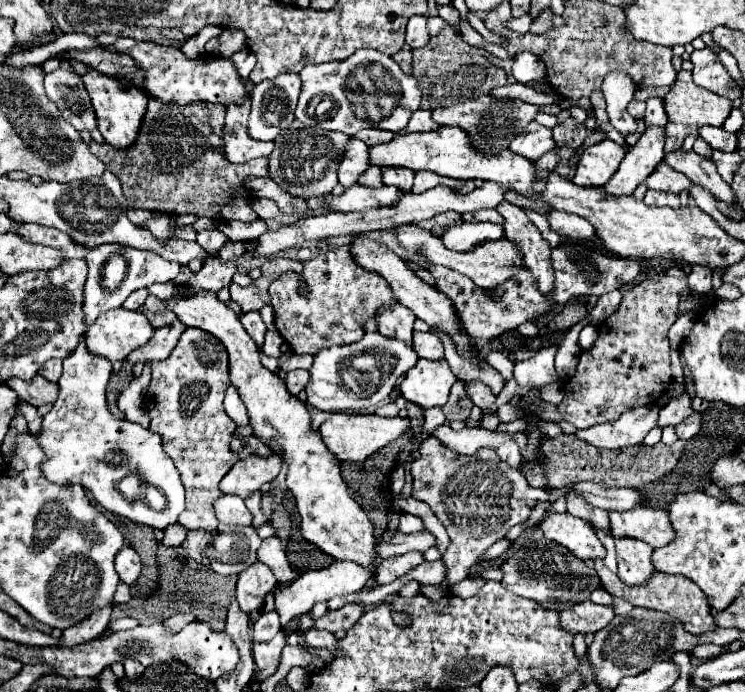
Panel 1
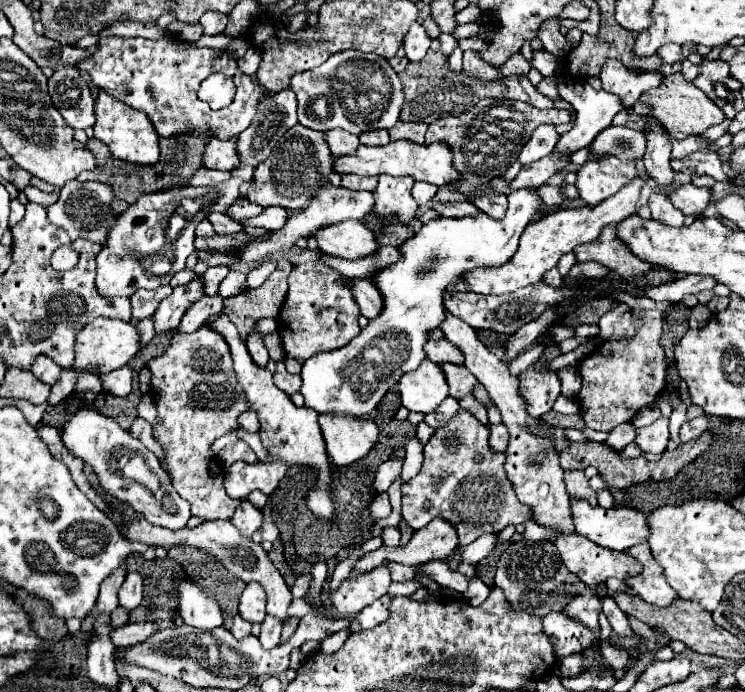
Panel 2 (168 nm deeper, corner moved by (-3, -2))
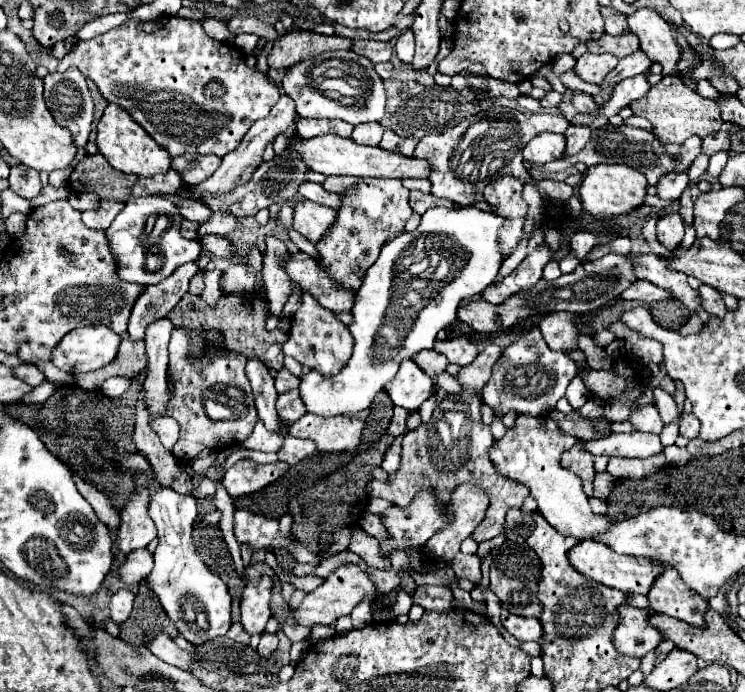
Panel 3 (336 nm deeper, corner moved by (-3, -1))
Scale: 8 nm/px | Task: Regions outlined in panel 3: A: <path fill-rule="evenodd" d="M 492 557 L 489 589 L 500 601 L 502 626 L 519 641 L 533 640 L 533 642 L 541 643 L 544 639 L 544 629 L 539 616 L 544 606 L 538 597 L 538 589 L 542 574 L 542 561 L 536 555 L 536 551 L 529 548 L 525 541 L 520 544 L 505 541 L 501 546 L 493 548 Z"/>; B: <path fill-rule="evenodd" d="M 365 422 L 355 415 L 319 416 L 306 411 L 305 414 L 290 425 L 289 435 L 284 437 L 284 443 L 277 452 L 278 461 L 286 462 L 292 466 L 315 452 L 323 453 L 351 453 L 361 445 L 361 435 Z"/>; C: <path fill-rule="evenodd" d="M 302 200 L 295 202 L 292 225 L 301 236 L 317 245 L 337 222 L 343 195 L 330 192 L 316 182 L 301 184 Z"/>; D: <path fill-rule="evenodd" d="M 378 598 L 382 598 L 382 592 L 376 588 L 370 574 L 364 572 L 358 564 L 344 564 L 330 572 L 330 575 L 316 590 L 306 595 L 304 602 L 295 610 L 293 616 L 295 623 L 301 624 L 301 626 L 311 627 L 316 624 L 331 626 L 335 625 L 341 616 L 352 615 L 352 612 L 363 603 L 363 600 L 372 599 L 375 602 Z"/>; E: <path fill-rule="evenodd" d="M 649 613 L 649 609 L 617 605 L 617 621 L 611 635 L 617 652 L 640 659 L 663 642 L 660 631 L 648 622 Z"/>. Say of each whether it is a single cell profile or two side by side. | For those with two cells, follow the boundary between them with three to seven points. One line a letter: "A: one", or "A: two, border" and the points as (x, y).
A: two, border (501, 605), (518, 615), (538, 617)
B: two, border (289, 435), (307, 438), (314, 444), (317, 450)
C: two, border (302, 198), (308, 198), (313, 202), (337, 210)
D: one
E: one

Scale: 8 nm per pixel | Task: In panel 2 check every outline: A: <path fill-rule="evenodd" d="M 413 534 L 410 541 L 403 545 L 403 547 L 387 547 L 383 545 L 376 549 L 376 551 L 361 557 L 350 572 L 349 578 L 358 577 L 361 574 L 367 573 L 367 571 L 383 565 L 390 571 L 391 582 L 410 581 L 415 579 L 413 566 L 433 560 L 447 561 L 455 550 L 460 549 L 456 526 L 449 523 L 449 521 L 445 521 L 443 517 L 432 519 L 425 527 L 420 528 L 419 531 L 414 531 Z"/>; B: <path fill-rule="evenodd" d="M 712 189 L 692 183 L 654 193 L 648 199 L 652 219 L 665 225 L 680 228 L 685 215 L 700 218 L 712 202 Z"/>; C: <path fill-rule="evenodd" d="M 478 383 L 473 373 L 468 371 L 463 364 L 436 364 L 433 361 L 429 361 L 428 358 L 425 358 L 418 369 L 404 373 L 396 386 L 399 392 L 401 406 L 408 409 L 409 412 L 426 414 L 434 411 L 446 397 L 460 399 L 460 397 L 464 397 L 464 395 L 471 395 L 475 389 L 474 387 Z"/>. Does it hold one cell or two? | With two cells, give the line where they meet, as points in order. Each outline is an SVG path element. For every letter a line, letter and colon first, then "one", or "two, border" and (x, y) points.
A: two, border (384, 565), (388, 562), (396, 561), (412, 566)
B: two, border (667, 192), (671, 202), (685, 214)
C: two, border (439, 364), (447, 383), (449, 396)

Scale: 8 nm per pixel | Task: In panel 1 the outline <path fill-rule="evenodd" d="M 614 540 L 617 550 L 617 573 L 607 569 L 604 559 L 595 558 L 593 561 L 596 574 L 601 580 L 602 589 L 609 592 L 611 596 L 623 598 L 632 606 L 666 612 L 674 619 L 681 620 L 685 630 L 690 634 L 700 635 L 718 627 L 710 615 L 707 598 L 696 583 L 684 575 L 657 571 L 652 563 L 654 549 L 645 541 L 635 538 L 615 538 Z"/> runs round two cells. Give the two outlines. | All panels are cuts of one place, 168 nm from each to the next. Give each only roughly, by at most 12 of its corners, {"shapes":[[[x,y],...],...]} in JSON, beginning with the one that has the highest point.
{"shapes":[[[615,538],[617,576],[640,586],[654,573],[652,547]],[[595,558],[602,589],[632,606],[666,612],[690,634],[718,627],[688,577],[655,569],[640,586],[622,583]]]}

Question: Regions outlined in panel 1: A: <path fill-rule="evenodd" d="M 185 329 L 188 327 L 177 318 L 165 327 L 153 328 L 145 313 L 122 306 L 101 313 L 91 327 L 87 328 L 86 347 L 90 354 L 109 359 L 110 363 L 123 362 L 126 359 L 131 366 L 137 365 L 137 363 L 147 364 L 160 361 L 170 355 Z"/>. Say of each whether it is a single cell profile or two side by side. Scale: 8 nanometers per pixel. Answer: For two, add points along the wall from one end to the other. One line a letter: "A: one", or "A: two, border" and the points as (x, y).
A: two, border (156, 328), (147, 342), (133, 350), (125, 358)

